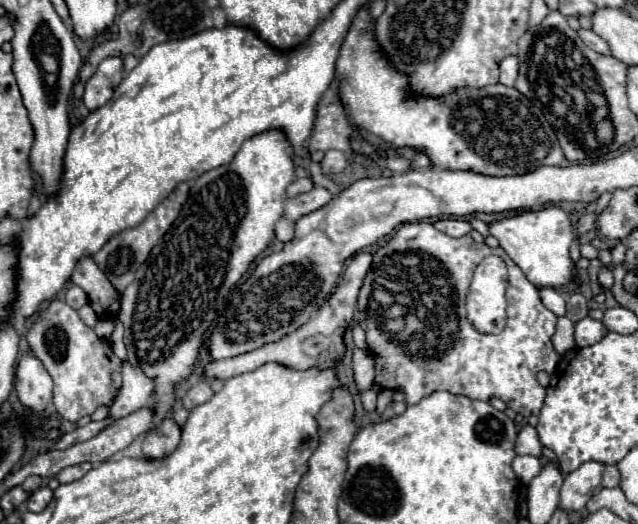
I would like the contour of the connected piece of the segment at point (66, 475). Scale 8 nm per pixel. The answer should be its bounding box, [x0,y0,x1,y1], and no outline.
[56,462,92,484]

